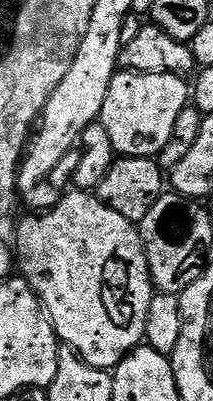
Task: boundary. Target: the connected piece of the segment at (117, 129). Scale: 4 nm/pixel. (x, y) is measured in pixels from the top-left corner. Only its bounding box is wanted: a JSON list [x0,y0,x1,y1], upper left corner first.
[100,72,192,158]

